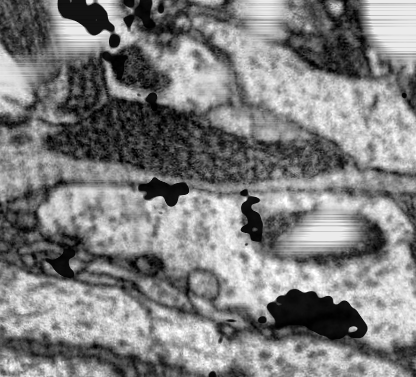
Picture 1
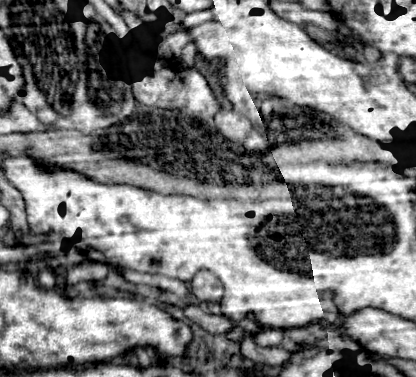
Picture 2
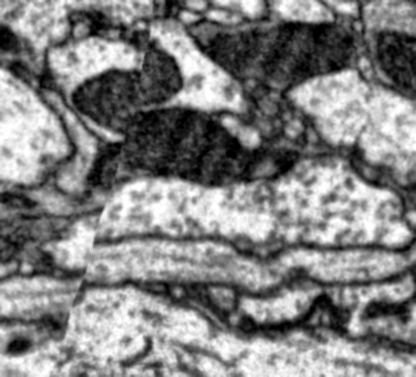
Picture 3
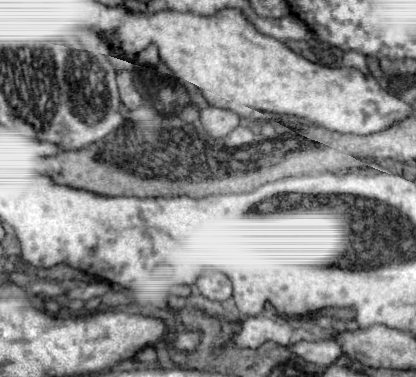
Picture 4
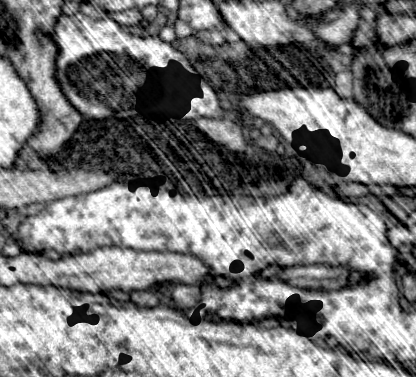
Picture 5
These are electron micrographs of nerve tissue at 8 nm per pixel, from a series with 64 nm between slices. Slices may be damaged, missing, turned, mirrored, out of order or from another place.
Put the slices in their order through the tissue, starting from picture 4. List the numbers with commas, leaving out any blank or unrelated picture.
4, 2, 1, 5, 3

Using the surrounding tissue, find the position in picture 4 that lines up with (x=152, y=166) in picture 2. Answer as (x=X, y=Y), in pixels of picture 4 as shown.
(x=142, y=178)

